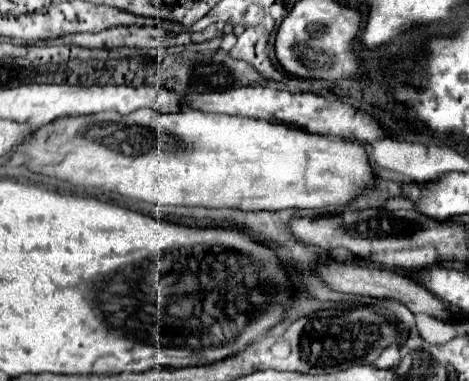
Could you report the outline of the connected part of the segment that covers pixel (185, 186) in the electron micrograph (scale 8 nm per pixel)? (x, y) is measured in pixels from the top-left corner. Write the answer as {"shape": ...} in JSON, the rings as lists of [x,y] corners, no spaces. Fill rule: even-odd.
{"shape":[[[138,109],[130,115],[96,113],[88,117],[64,117],[40,127],[30,141],[16,149],[16,153],[30,157],[26,167],[34,173],[64,179],[74,185],[110,189],[156,205],[236,207],[242,211],[326,209],[362,197],[376,181],[376,173],[368,163],[368,153],[362,143],[306,133],[260,119],[214,115],[192,109],[182,113]]]}

